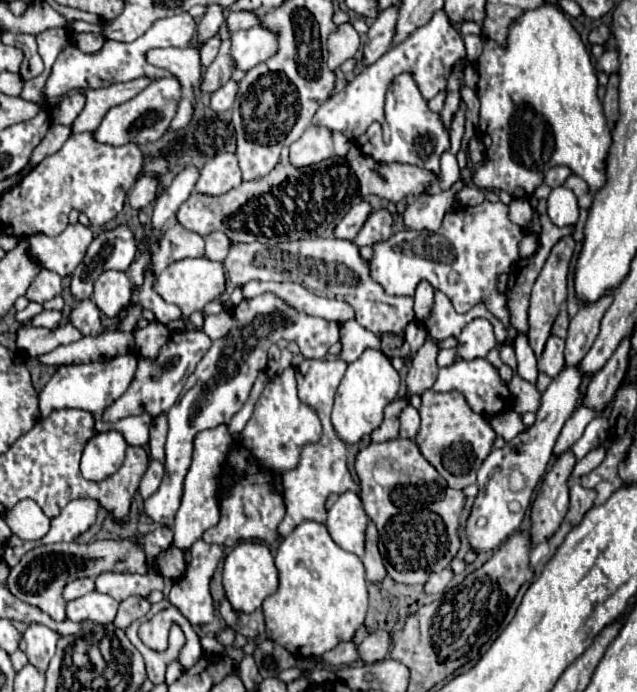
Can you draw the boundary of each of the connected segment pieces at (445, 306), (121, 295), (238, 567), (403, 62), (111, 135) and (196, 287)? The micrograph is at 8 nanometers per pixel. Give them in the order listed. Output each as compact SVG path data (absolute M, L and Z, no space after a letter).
M440 291L434 293L432 313L424 325L426 325L426 331L430 337L446 339L446 337L458 337L458 331L462 331L462 327L476 317L484 317L494 325L494 335L496 335L498 345L506 343L506 339L508 339L506 327L502 327L502 323L498 323L498 319L494 319L494 315L490 315L490 311L486 311L486 307L482 307L482 303L478 307L470 309L468 313L460 315L454 311L450 299L446 299L446 295L442 295Z
M104 271L94 283L94 293L90 299L104 315L114 317L120 309L128 305L130 293L132 285L124 271Z
M244 541L238 543L224 561L224 591L226 599L232 603L236 611L252 613L256 611L262 601L278 589L278 571L274 567L274 557L264 543L258 541Z
M438 11L424 27L414 31L406 41L392 47L386 55L382 55L374 65L362 69L340 93L332 95L314 115L312 123L320 127L328 127L330 131L338 131L348 139L358 139L364 133L364 127L378 121L384 129L384 137L388 141L388 127L384 119L384 95L388 91L390 81L400 73L410 73L414 77L414 83L418 85L420 93L424 93L424 99L436 97L444 87L446 79L450 75L450 67L458 59L466 55L464 41L458 35L458 31L452 27L444 11Z
M176 77L152 81L134 99L130 99L130 101L126 101L122 105L110 107L106 111L102 123L98 125L98 129L92 135L94 135L94 139L98 143L106 143L106 145L112 145L112 147L120 147L120 145L126 145L126 143L138 143L138 145L142 145L142 143L156 141L170 127L170 121L176 115L178 103L180 103L180 83L178 83Z
M204 257L182 259L182 261L176 261L172 267L166 267L166 271L160 273L160 277L156 281L156 291L166 303L178 305L180 311L182 311L182 317L188 319L190 313L200 311L206 303L218 299L224 293L224 283L226 283L226 277L224 277L222 263L210 261L210 259L204 259Z

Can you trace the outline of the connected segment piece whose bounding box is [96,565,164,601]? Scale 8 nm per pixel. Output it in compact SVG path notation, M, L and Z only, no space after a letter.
M150 567L148 575L120 575L120 573L102 573L96 579L96 589L100 593L110 595L116 601L124 601L130 595L142 595L148 597L150 591L160 589L162 591L164 581L162 575Z

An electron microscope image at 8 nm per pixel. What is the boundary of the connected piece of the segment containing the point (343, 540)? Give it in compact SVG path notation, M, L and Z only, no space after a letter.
M346 491L328 509L328 533L346 551L362 557L364 555L364 531L368 517L364 513L362 501L354 491Z

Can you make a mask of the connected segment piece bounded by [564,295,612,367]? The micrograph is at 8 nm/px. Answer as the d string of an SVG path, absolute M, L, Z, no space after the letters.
M612 295L602 297L598 303L584 305L568 325L568 337L566 337L566 349L564 349L564 367L578 365L586 351L590 351L596 335L598 335L598 319L606 313L606 307L610 307Z

